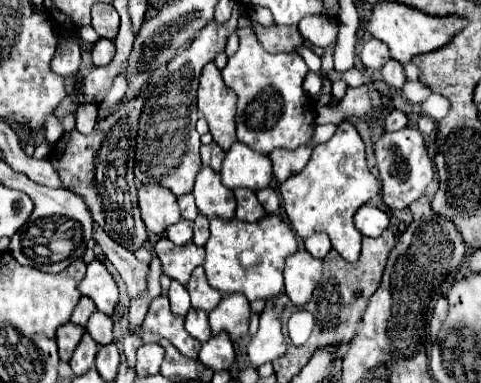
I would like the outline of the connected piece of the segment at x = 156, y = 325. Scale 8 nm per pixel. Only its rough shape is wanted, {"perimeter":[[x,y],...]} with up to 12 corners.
{"perimeter":[[167,295],[151,301],[143,343],[165,337],[181,355],[197,359],[201,341],[185,331]]}

